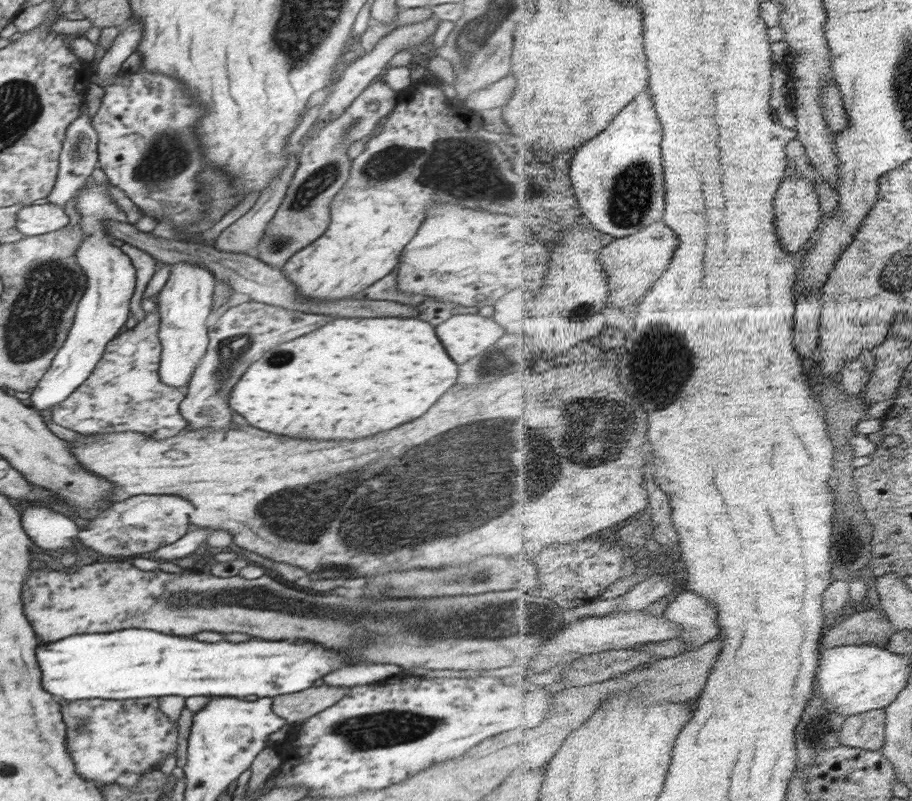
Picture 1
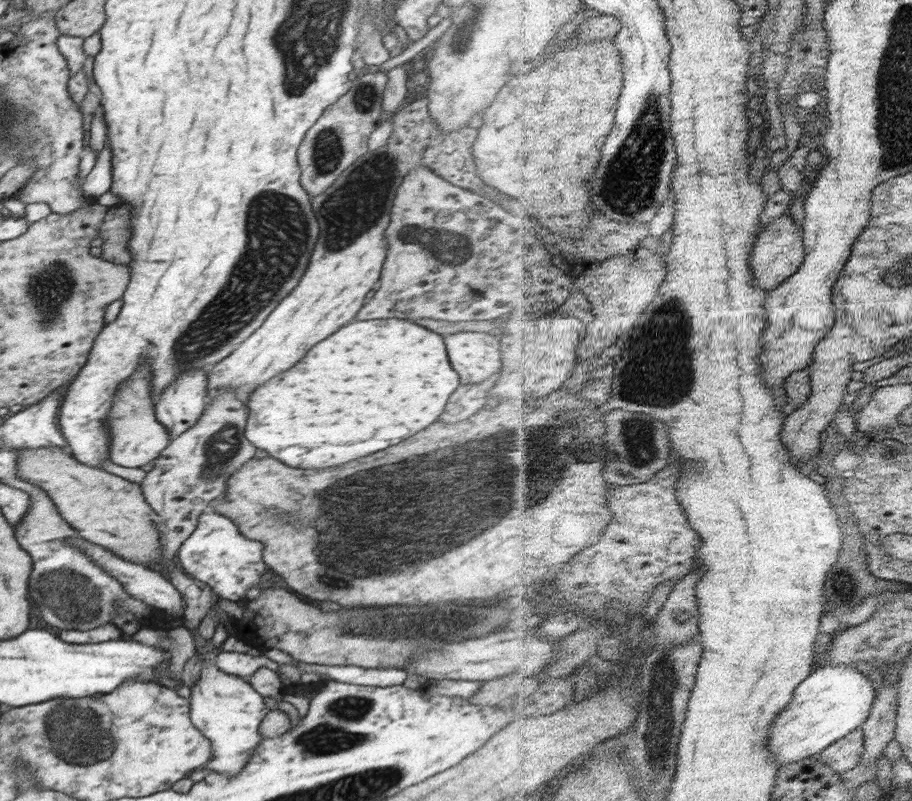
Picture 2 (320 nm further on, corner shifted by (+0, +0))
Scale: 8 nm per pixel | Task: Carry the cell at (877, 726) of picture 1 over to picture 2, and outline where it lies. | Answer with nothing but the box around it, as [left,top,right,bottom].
[821,728,867,773]

